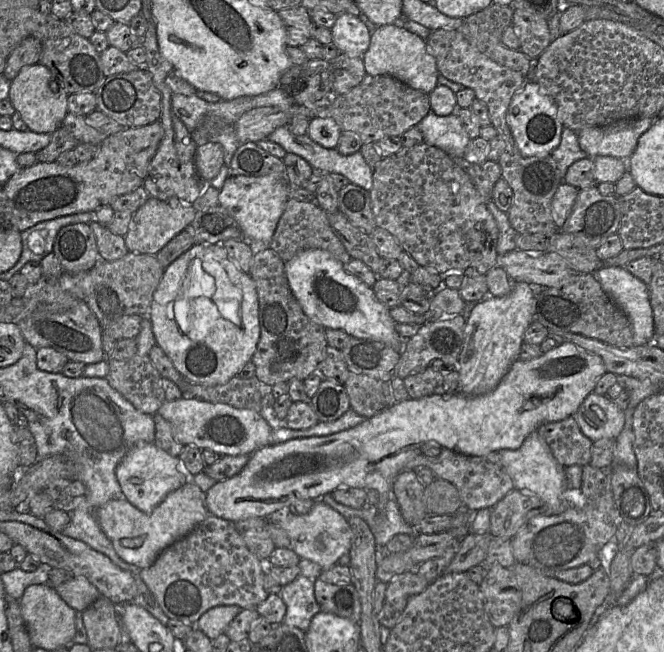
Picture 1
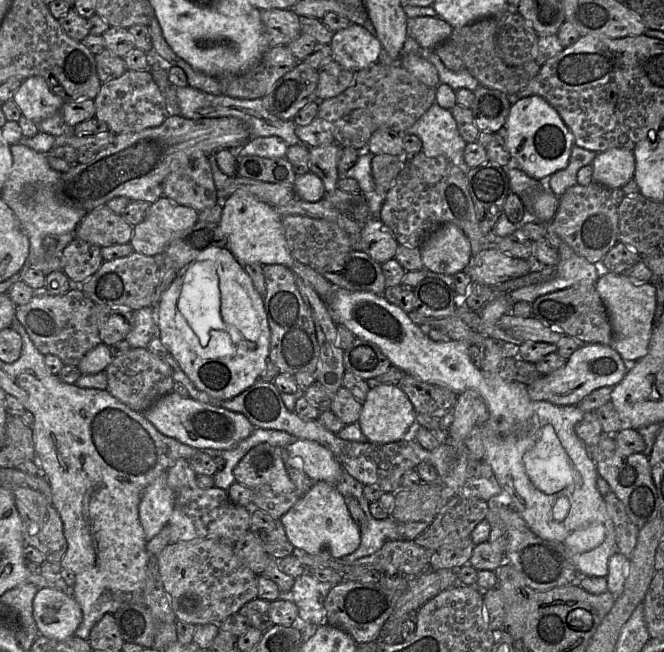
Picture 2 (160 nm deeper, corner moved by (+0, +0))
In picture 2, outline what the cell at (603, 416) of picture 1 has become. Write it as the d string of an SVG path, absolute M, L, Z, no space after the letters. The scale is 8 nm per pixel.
M336 288L328 303L328 310L337 325L345 326L357 338L377 345L392 365L402 369L406 374L423 382L447 388L457 395L467 390L477 392L489 411L488 421L478 427L481 428L485 461L491 466L505 494L504 501L520 514L537 536L563 543L581 576L607 578L609 558L618 551L616 534L603 496L597 488L599 475L595 461L575 432L575 425L585 415L577 405L560 406L548 401L533 401L526 385L506 380L499 374L485 374L472 363L468 353L470 345L461 341L432 340L410 315L389 303L384 295Z

